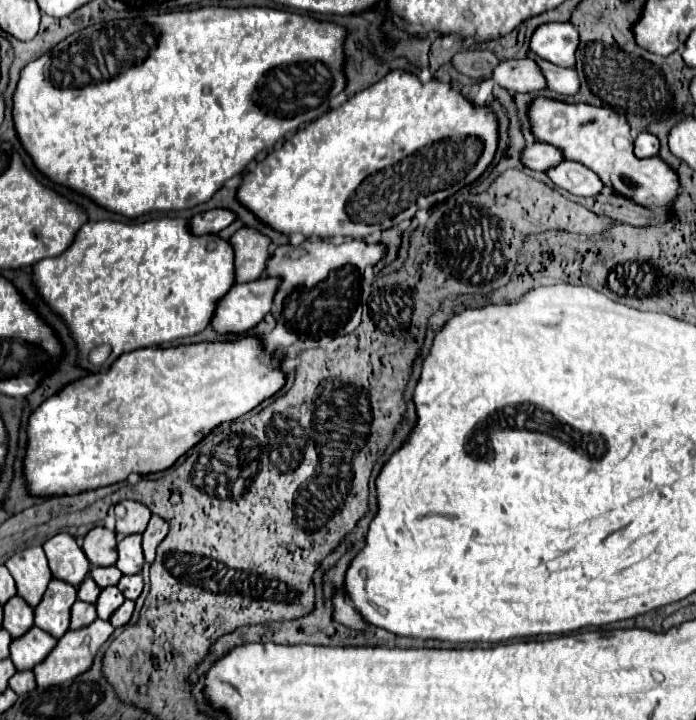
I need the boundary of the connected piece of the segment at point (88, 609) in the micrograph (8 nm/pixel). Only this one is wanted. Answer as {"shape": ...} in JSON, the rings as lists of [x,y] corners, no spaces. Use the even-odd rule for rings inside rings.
{"shape":[[[77,600],[71,608],[71,628],[83,628],[89,626],[93,620],[97,618],[97,610],[95,604],[85,604],[81,600]]]}

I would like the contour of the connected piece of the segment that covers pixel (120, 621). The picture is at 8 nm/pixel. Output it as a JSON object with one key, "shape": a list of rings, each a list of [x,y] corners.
{"shape":[[[125,600],[125,602],[111,614],[111,618],[109,618],[109,622],[113,624],[113,628],[125,626],[125,624],[129,622],[131,614],[133,614],[133,608],[135,608],[135,602],[133,602],[133,600]]]}

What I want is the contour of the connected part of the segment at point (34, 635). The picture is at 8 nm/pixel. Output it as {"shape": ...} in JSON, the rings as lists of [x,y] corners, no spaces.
{"shape":[[[31,626],[23,636],[13,638],[13,644],[9,646],[11,652],[9,658],[13,660],[17,670],[31,670],[47,658],[47,654],[55,648],[55,644],[57,640],[49,632]]]}

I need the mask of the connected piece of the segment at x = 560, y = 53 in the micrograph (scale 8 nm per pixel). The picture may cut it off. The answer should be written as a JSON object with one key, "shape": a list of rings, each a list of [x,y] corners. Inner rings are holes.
{"shape":[[[547,22],[533,32],[529,46],[543,60],[549,60],[557,66],[573,68],[579,36],[569,22]]]}

